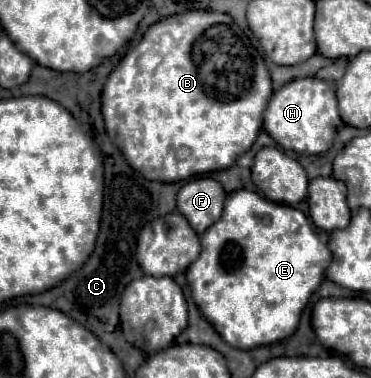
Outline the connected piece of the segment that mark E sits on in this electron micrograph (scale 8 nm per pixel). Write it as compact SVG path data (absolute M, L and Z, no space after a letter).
M236 190L228 194L220 220L200 236L200 244L202 252L196 266L190 264L186 270L192 298L220 338L240 350L252 350L292 336L304 306L324 280L326 264L330 264L330 248L318 240L310 220L300 210L266 200L252 190Z

